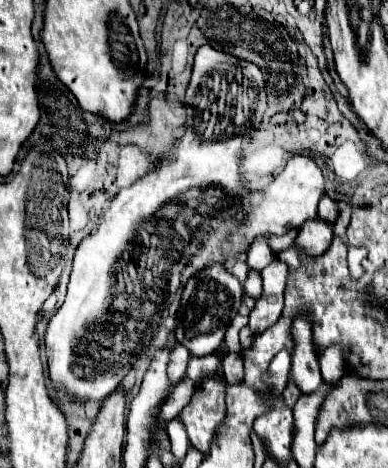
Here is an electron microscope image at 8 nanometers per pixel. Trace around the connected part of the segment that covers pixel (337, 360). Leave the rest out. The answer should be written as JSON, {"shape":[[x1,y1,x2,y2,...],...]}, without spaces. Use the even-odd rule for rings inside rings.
{"shape":[[327,347,323,353,319,353,319,365,321,365,321,377,329,381,337,381,343,377,343,355,337,347]]}

